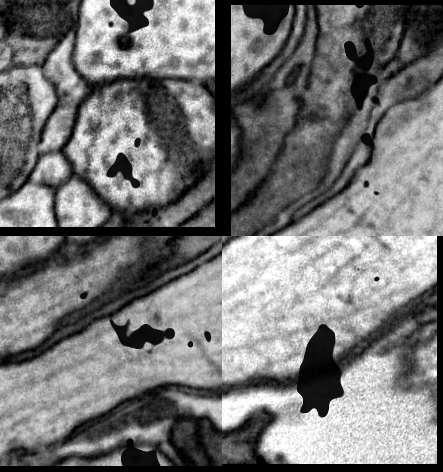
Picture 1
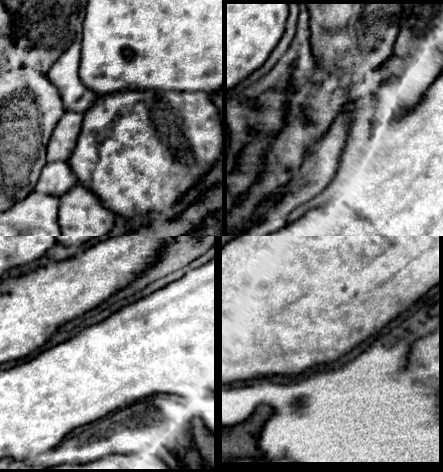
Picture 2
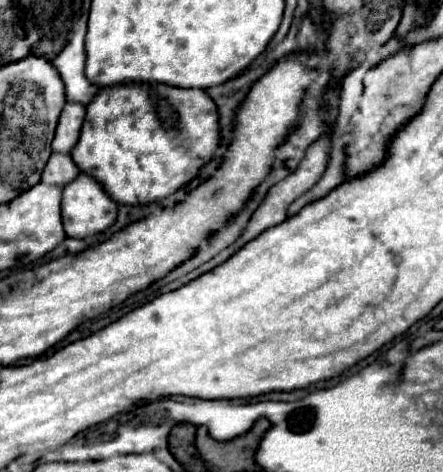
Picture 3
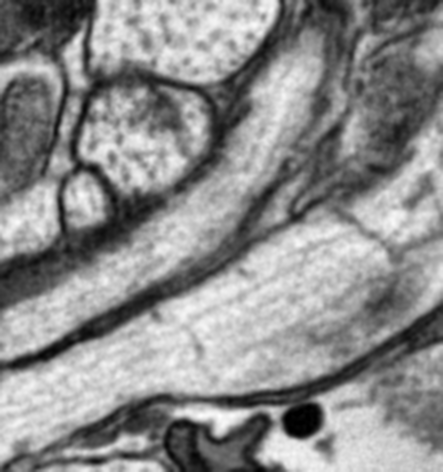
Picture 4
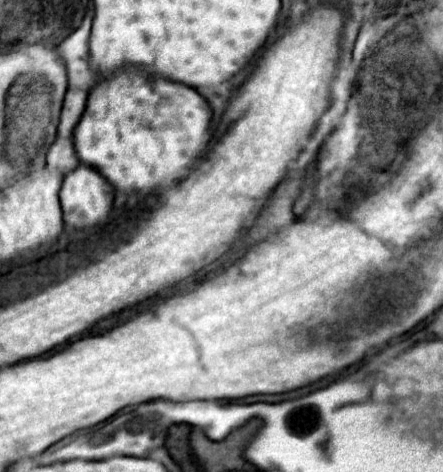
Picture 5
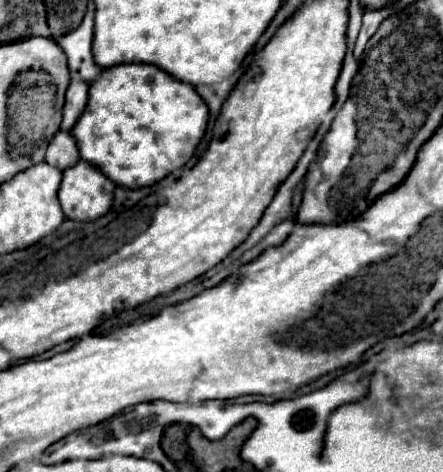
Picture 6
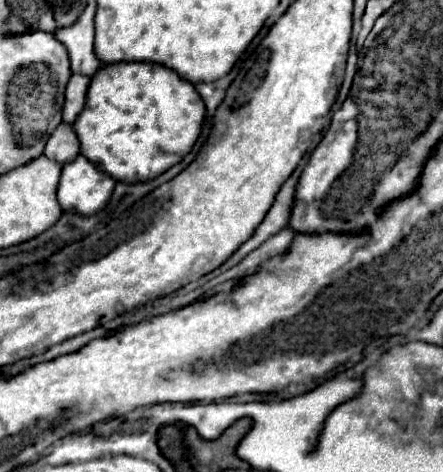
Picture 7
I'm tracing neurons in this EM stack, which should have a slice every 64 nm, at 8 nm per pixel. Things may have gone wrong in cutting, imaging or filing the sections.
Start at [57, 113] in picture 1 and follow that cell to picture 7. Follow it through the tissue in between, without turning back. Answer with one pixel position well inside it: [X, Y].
[75, 95]

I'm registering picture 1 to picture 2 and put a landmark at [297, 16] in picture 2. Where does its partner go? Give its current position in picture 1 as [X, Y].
[304, 13]

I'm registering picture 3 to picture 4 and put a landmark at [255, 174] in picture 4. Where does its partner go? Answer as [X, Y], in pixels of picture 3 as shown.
[255, 174]

